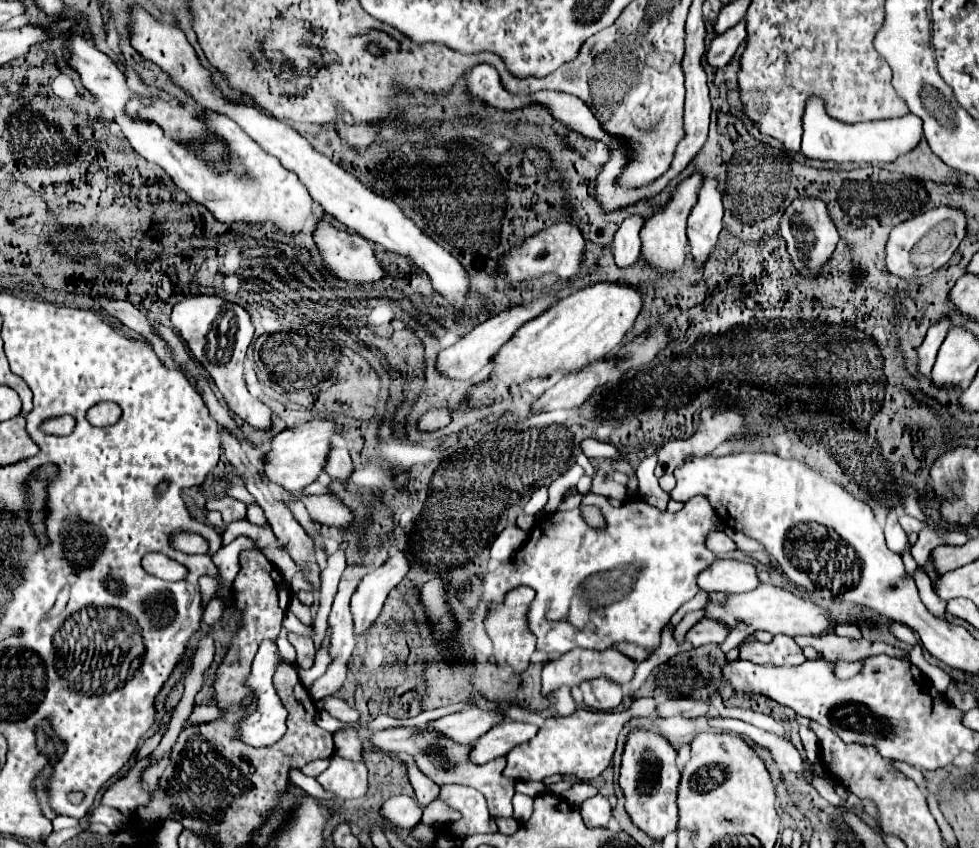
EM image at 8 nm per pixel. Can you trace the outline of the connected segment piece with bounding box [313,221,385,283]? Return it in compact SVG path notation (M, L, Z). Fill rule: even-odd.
M321 221L315 231L315 243L323 255L323 267L345 281L377 281L385 275L373 255L373 247L359 235L339 237L337 229Z

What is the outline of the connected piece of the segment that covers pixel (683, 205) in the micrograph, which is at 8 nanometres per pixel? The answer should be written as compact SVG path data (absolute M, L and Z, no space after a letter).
M695 171L693 175L689 175L687 179L683 179L671 193L671 199L661 205L643 225L641 229L641 241L643 241L643 257L655 265L659 271L673 271L673 269L679 269L683 267L683 261L685 261L685 247L687 247L687 217L689 217L689 211L691 207L695 205L697 201L697 191L703 183L703 175L701 171Z

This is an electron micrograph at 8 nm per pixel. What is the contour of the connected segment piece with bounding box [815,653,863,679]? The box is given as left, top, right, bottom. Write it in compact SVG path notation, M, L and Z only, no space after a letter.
M817 653L816 661L827 661L833 665L833 671L835 675L839 675L839 679L847 679L851 675L857 675L859 673L859 667L863 667L863 659L857 659L857 661L845 661L845 659L827 659L825 655Z

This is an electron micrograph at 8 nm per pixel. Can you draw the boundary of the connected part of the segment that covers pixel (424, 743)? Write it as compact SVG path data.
M389 727L385 731L373 733L373 745L383 751L395 751L395 753L407 753L415 765L421 769L423 775L427 775L435 785L467 785L477 791L481 791L489 803L491 817L511 817L513 805L511 799L515 795L515 783L513 779L507 779L503 775L505 757L493 759L491 763L471 763L467 759L467 751L471 751L471 745L463 747L461 743L451 743L449 739L443 739L443 735L431 735L431 731L419 731L419 727Z

